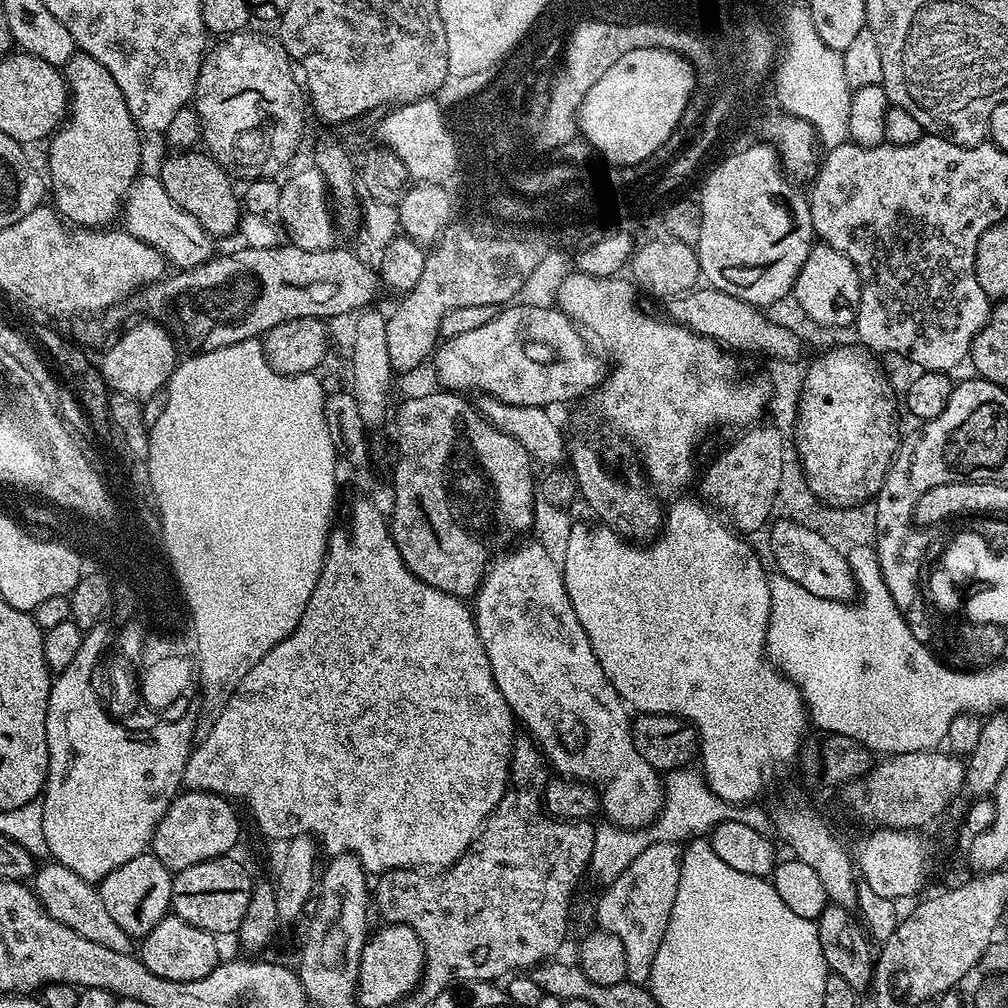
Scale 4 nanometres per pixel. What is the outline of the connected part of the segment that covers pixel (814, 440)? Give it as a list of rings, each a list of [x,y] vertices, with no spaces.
[[[859,343],[854,344],[838,344],[834,348],[830,348],[819,353],[820,356],[812,365],[804,368],[804,385],[802,386],[802,394],[800,395],[800,405],[798,406],[798,416],[796,418],[796,431],[794,439],[796,439],[795,455],[798,457],[800,466],[804,471],[806,482],[810,486],[810,490],[816,496],[817,500],[822,501],[829,507],[835,508],[856,508],[859,504],[871,501],[880,493],[882,482],[886,478],[888,469],[892,467],[892,462],[898,447],[898,439],[896,440],[896,404],[898,408],[898,400],[892,397],[892,388],[888,385],[888,380],[884,377],[884,372],[880,369],[880,364],[875,355],[869,352],[867,348]]]

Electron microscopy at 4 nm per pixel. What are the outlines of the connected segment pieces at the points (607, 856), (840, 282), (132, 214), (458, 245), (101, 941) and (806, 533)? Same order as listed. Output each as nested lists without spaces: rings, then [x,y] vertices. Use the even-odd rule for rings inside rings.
[[[677,770],[667,773],[666,779],[663,781],[664,804],[660,808],[659,816],[647,828],[643,830],[625,830],[611,826],[596,828],[592,863],[590,865],[591,875],[594,874],[600,880],[605,879],[604,881],[611,882],[616,879],[619,872],[626,870],[626,866],[630,866],[630,862],[634,862],[634,858],[638,858],[638,854],[642,854],[642,850],[646,850],[646,846],[654,843],[691,842],[707,837],[713,828],[717,828],[726,819],[739,820],[742,816],[746,826],[758,830],[766,837],[773,835],[774,825],[772,817],[767,811],[763,812],[760,808],[748,806],[743,809],[744,813],[740,813],[741,809],[739,807],[720,800],[708,789],[708,784],[699,771],[684,771]]]
[[[820,242],[813,247],[796,279],[794,295],[810,314],[810,318],[824,328],[846,328],[856,319],[856,306],[860,302],[860,279],[856,267],[838,250]]]
[[[141,174],[136,177],[132,189],[124,197],[123,220],[125,222],[123,225],[130,235],[157,248],[171,267],[173,264],[173,269],[196,268],[199,264],[207,264],[214,255],[213,237],[209,236],[198,222],[198,218],[194,218],[194,214],[182,210],[182,206],[178,206],[178,202],[174,202],[174,198],[166,194],[166,190],[160,185],[159,175]]]
[[[449,224],[425,255],[418,286],[403,293],[404,301],[387,317],[386,351],[393,373],[412,372],[435,353],[441,339],[440,323],[450,310],[458,310],[458,306],[511,305],[519,297],[516,295],[525,290],[528,283],[524,276],[533,272],[532,264],[542,264],[542,259],[536,255],[536,248],[528,248],[528,244],[476,240],[476,236],[468,236],[468,232],[460,232],[460,228]]]
[[[48,862],[45,868],[44,865],[37,867],[34,873],[35,880],[34,891],[37,898],[40,899],[44,912],[50,914],[50,918],[62,922],[62,926],[68,926],[70,930],[74,930],[74,934],[82,934],[82,938],[90,938],[90,942],[98,942],[98,946],[106,946],[106,950],[133,951],[133,937],[128,936],[126,930],[122,930],[122,926],[118,926],[118,922],[114,922],[114,918],[110,918],[110,913],[106,911],[106,906],[102,903],[100,889],[93,881],[78,878],[78,874],[74,874],[74,870],[66,870],[66,866],[55,862]]]
[[[783,518],[777,521],[776,525],[773,523],[767,529],[768,552],[776,563],[775,571],[818,598],[851,601],[857,595],[856,577],[848,565],[847,555],[834,550],[834,546],[830,546],[830,542],[826,542],[820,534],[814,534],[814,530],[798,526],[798,522]]]

